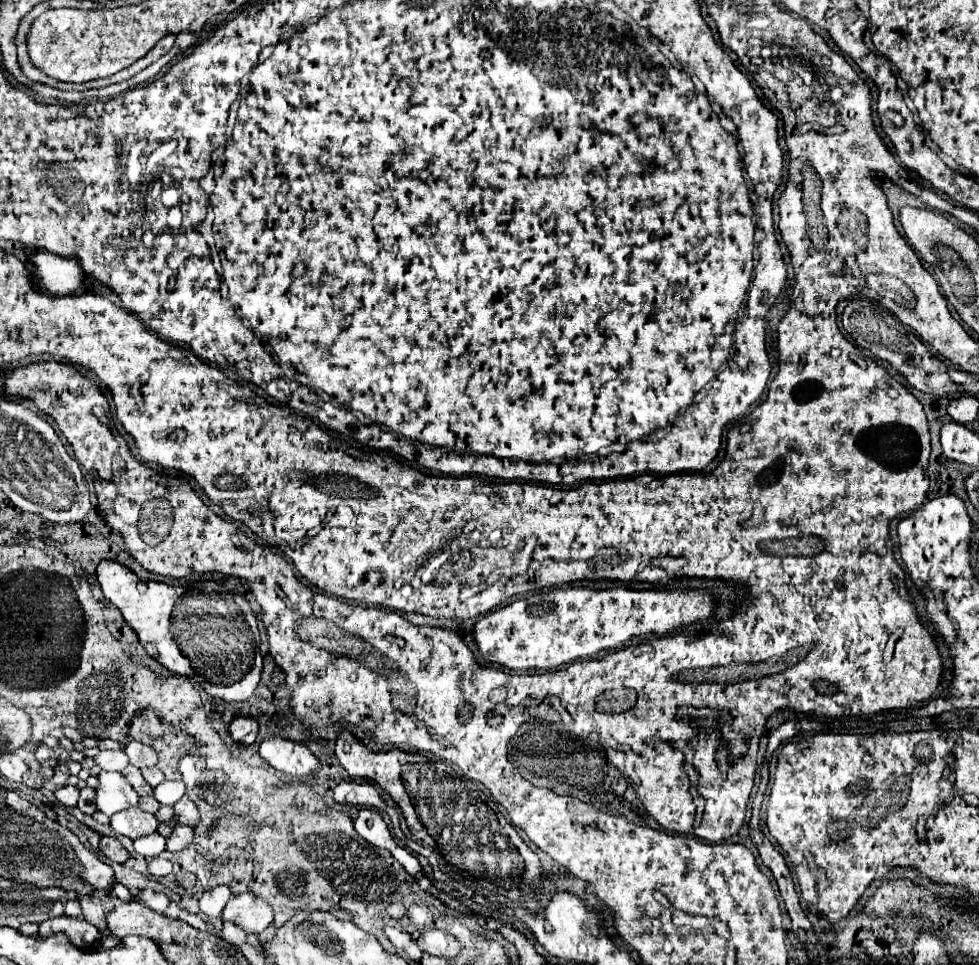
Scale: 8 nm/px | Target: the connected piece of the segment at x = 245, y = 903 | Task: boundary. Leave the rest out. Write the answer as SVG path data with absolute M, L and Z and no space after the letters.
M245 892L227 902L221 918L223 922L241 926L247 934L261 934L273 922L273 910L267 900Z

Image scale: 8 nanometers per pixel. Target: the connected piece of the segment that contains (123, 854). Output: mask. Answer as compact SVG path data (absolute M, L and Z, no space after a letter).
M103 836L101 842L99 842L99 852L111 860L111 862L117 862L117 864L123 864L129 860L129 854L127 850L121 846L121 842L113 836Z

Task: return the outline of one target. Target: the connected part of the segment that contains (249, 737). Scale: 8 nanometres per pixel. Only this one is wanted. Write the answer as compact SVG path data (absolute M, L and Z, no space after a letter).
M237 716L237 720L229 724L229 736L233 738L233 742L241 746L251 746L257 740L257 728L259 728L257 720Z

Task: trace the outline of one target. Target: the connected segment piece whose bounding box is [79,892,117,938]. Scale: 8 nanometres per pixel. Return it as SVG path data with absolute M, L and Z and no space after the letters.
M93 892L93 896L79 896L83 918L99 928L103 938L111 936L111 930L105 924L107 914L117 906L117 898L107 898L105 892Z

